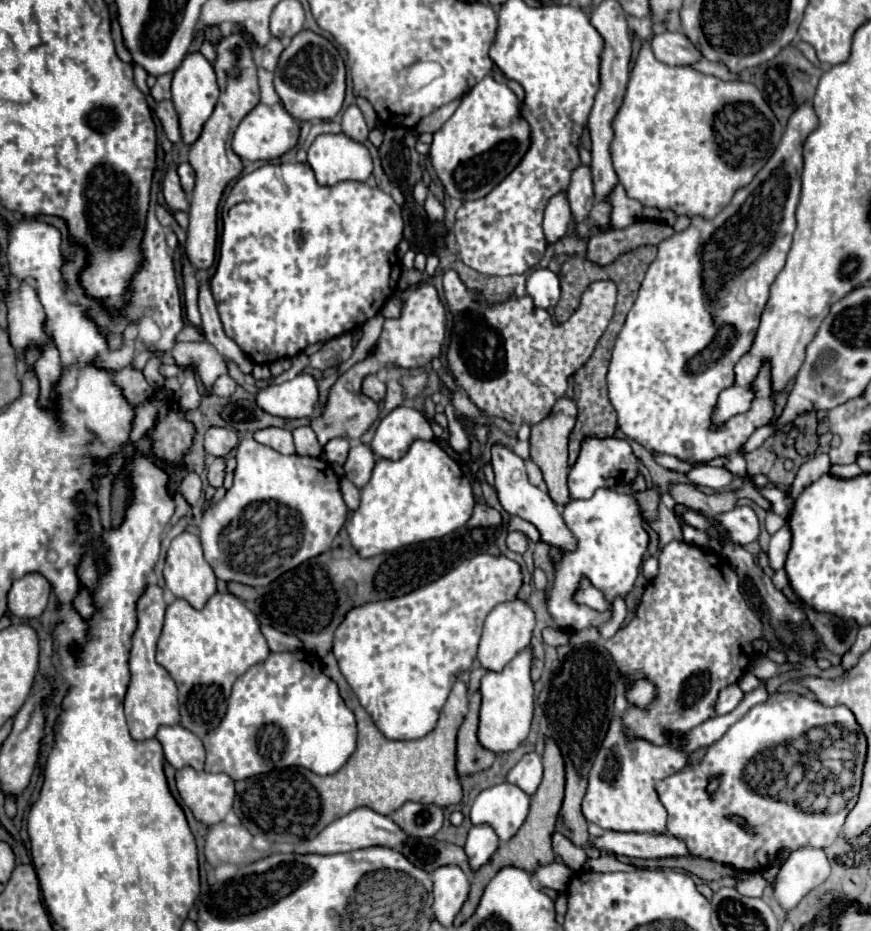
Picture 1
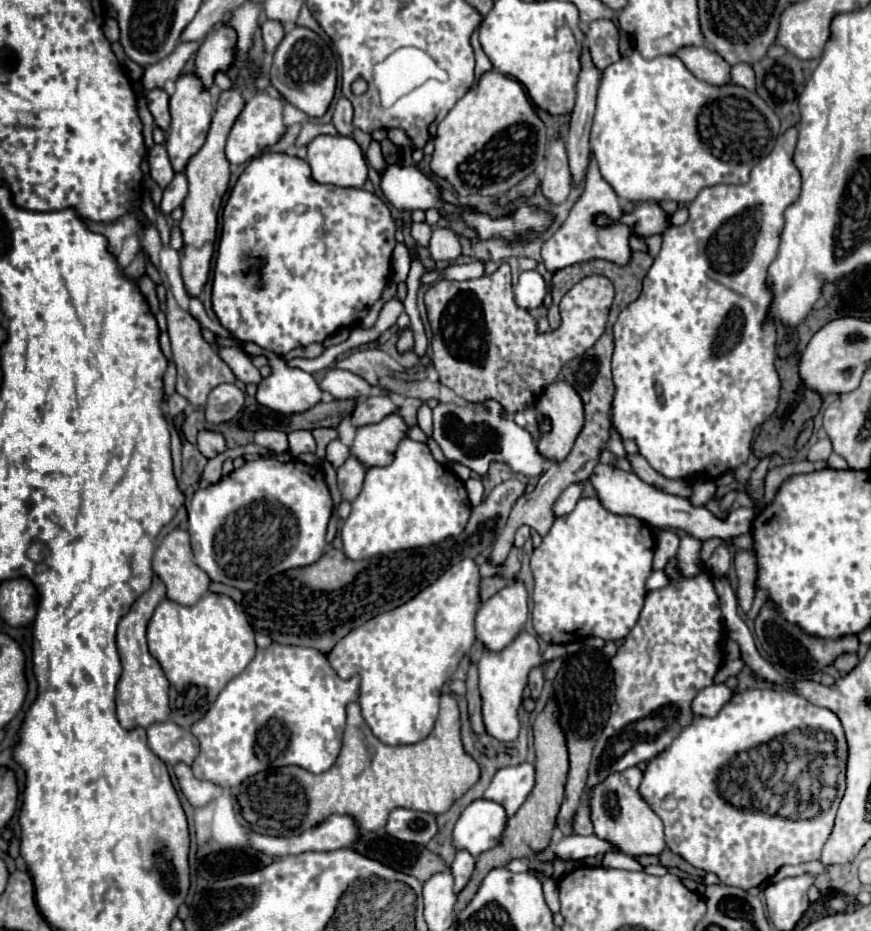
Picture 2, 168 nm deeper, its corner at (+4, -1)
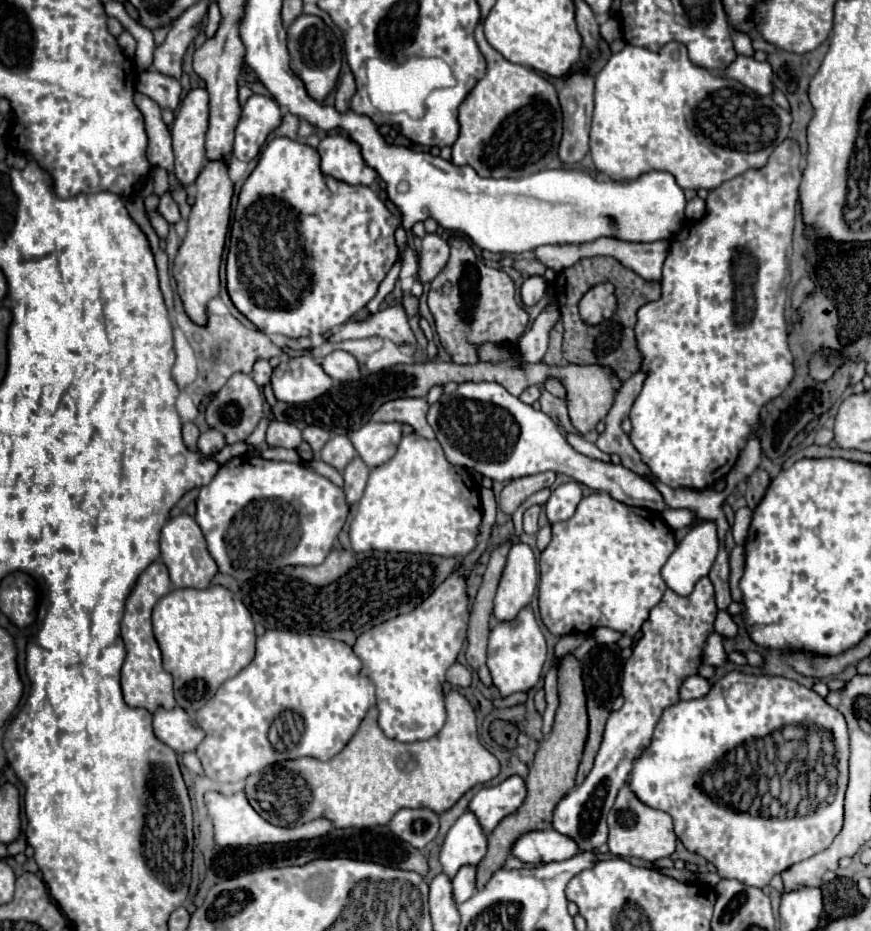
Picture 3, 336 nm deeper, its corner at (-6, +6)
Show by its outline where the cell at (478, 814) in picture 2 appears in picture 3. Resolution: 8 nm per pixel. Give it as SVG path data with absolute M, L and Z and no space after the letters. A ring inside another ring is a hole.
M466 811L448 831L442 849L440 849L440 865L442 871L454 879L460 867L478 865L478 861L486 855L486 835L482 835L482 827L470 811Z

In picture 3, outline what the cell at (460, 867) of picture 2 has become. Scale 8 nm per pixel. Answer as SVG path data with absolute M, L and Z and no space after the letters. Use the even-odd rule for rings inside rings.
M462 867L462 871L458 871L458 875L452 879L452 887L456 903L468 901L476 891L476 867Z

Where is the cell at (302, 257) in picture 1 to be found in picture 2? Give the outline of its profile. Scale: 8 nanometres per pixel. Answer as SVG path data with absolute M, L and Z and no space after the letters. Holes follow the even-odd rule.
M262 154L254 158L246 170L240 174L236 186L232 188L228 202L224 206L222 216L222 236L218 244L218 258L214 268L214 280L212 280L212 308L220 324L240 342L254 342L260 348L274 352L274 354L288 354L294 348L304 348L312 342L324 342L328 336L332 336L338 330L352 328L374 306L374 302L382 296L382 290L390 282L390 258L392 250L396 246L396 224L390 214L388 204L378 198L376 194L366 192L364 188L342 188L342 186L330 186L330 184L318 184L310 176L308 162L288 156L288 154Z

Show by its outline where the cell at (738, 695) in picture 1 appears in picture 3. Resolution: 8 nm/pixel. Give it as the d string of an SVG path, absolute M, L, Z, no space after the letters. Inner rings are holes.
M692 675L682 683L680 699L698 699L706 695L706 691L710 691L710 683L700 675Z

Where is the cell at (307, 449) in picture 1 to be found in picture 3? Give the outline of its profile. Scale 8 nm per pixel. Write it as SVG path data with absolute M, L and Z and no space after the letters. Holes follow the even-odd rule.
M310 425L310 427L302 429L302 437L304 437L304 441L312 447L312 451L318 453L318 451L326 445L326 441L330 439L330 433L324 431L324 429L320 429L320 427Z

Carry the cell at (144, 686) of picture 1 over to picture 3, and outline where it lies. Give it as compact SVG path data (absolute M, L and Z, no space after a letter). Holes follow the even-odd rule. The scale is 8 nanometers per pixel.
M158 559L150 563L146 571L140 573L138 581L134 583L128 599L126 599L126 611L122 617L122 639L126 643L126 661L122 665L122 693L124 701L130 707L144 707L150 713L154 713L158 707L172 709L176 705L174 693L172 693L172 677L168 671L162 669L162 655L158 649L158 643L152 633L152 621L150 613L156 605L156 601L166 595L172 589L170 575L166 571L166 565Z

